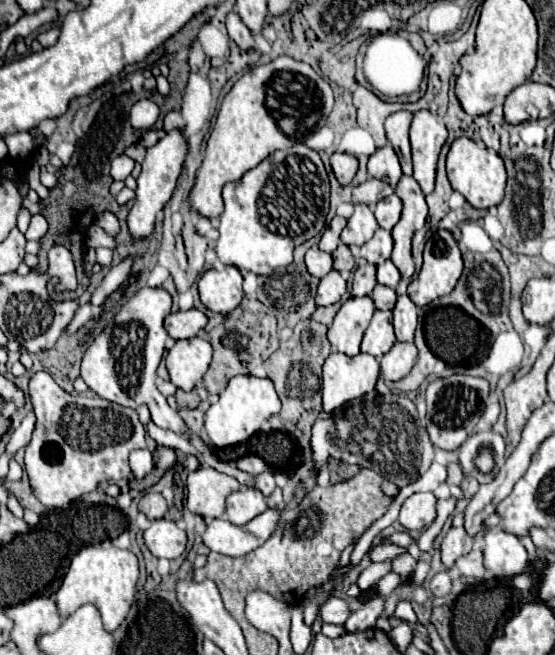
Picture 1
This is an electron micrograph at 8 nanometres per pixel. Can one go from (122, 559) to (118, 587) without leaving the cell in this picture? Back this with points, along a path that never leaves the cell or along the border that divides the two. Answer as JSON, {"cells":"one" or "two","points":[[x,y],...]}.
{"cells":"one","points":[[117,569]]}

